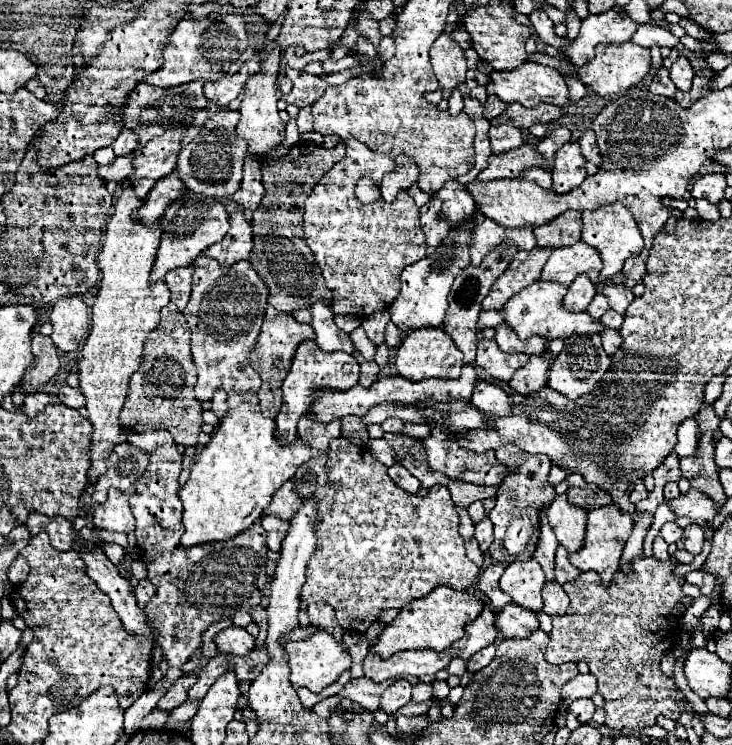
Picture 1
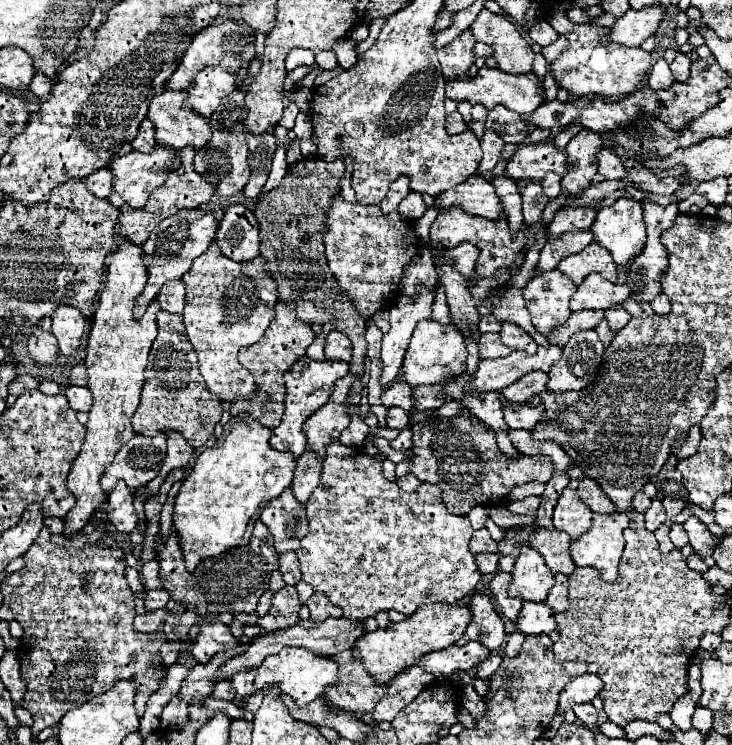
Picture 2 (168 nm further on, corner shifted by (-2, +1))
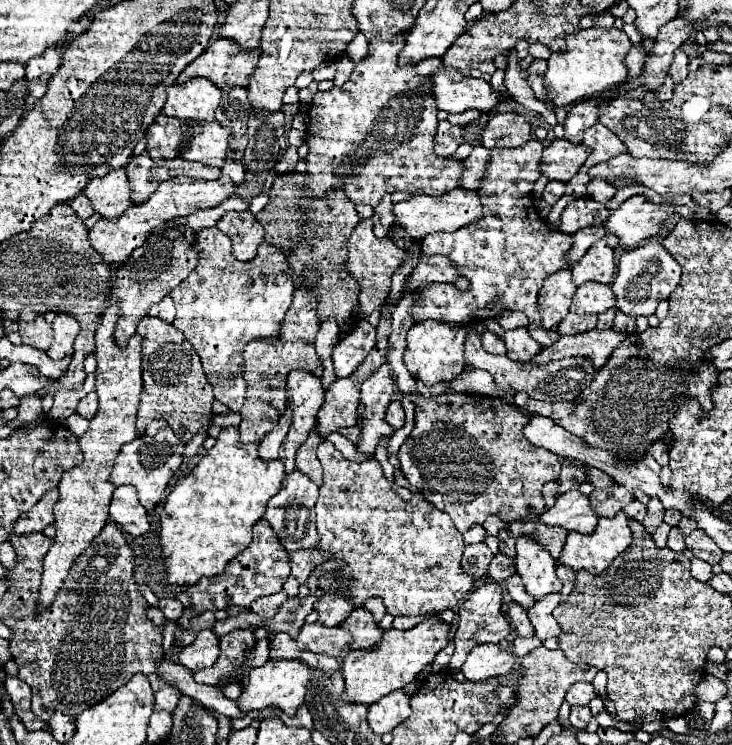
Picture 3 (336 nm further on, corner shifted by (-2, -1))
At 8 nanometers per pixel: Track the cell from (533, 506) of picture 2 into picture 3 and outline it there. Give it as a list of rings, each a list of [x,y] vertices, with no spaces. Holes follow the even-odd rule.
[[[490,516],[490,518],[484,522],[486,532],[492,534],[492,536],[496,536],[498,530],[502,530],[502,528],[506,528],[506,526],[508,526],[508,522],[506,522],[506,520],[500,520],[498,516]]]

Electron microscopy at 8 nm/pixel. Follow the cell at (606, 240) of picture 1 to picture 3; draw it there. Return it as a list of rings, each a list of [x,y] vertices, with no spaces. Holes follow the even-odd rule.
[[[632,196],[608,216],[604,226],[618,238],[622,248],[634,248],[642,240],[656,236],[674,212],[682,218],[694,218],[694,212],[686,206],[656,206],[644,196]]]

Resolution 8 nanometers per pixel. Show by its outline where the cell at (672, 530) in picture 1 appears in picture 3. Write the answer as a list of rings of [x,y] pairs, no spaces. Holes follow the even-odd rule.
[[[672,528],[670,530],[670,538],[668,538],[668,548],[672,548],[672,550],[676,550],[676,552],[682,552],[684,548],[686,548],[686,544],[684,544],[684,536],[682,536],[682,532],[680,532],[680,528]]]

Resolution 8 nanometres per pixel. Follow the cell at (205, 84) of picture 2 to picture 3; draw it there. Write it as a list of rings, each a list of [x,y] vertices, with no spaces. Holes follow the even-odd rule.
[[[192,78],[184,84],[174,84],[168,90],[164,114],[178,120],[214,120],[222,90],[206,78]]]

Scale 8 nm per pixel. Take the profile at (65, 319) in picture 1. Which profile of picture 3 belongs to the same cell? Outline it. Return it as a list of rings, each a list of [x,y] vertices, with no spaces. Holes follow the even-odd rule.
[[[56,314],[54,322],[52,322],[52,328],[54,328],[54,342],[52,342],[52,346],[46,354],[52,360],[62,360],[66,356],[72,356],[74,338],[80,332],[78,320],[74,320],[70,314]]]

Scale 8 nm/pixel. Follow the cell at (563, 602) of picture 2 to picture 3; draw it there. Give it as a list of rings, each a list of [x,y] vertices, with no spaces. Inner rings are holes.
[[[558,564],[556,574],[558,574],[558,578],[562,580],[560,596],[562,596],[562,600],[566,600],[566,598],[568,598],[568,594],[570,594],[570,590],[572,590],[572,586],[574,586],[574,576],[576,576],[576,574],[574,574],[568,566],[564,566],[564,564]]]

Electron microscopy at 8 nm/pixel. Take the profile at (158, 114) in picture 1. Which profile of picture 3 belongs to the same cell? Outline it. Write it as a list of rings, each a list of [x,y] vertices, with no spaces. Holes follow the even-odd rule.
[[[216,120],[214,122],[190,122],[192,136],[186,146],[180,146],[180,156],[184,160],[208,164],[220,168],[226,158],[228,136],[230,132],[222,128]]]

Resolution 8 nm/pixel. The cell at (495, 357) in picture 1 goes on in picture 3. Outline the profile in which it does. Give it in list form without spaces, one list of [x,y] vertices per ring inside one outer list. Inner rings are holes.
[[[484,332],[482,334],[482,346],[486,352],[490,354],[506,354],[506,346],[504,346],[504,340],[492,332]]]

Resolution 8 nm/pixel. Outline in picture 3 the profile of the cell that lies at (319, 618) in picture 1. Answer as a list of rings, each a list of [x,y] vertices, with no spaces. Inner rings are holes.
[[[324,594],[316,600],[314,610],[318,612],[318,622],[322,626],[338,626],[354,610],[354,606],[340,594]]]

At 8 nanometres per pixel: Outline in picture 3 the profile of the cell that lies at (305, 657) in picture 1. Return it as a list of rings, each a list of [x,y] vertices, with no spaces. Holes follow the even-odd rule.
[[[272,660],[260,668],[252,668],[248,678],[248,688],[238,698],[238,706],[242,706],[246,712],[262,710],[266,706],[278,706],[288,716],[294,716],[298,706],[304,704],[308,682],[312,680],[312,668],[304,660]]]

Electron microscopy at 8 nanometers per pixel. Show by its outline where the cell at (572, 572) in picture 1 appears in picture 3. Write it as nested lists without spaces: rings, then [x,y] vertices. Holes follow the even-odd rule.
[[[526,520],[524,524],[524,534],[532,536],[536,542],[540,542],[554,558],[554,562],[560,562],[560,552],[564,548],[564,540],[568,536],[566,530],[558,528],[558,526],[546,526],[538,520]]]

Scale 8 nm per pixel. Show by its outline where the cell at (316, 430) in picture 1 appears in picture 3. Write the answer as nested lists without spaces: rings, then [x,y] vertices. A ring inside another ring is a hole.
[[[386,338],[378,340],[374,350],[354,370],[354,374],[346,378],[336,378],[330,384],[330,388],[326,390],[324,406],[318,412],[318,422],[316,422],[318,436],[326,438],[330,432],[338,432],[340,428],[356,426],[360,386],[378,366],[386,362],[386,348],[388,348],[388,340]]]

